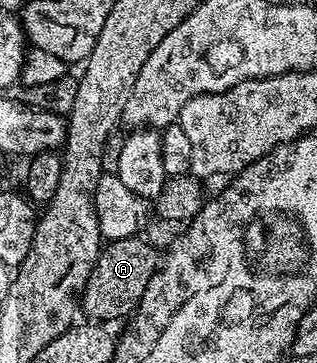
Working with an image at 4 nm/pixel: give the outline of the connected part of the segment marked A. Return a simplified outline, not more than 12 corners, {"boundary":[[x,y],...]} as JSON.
{"boundary":[[143,237],[99,253],[81,311],[91,321],[134,314],[161,262]]}

